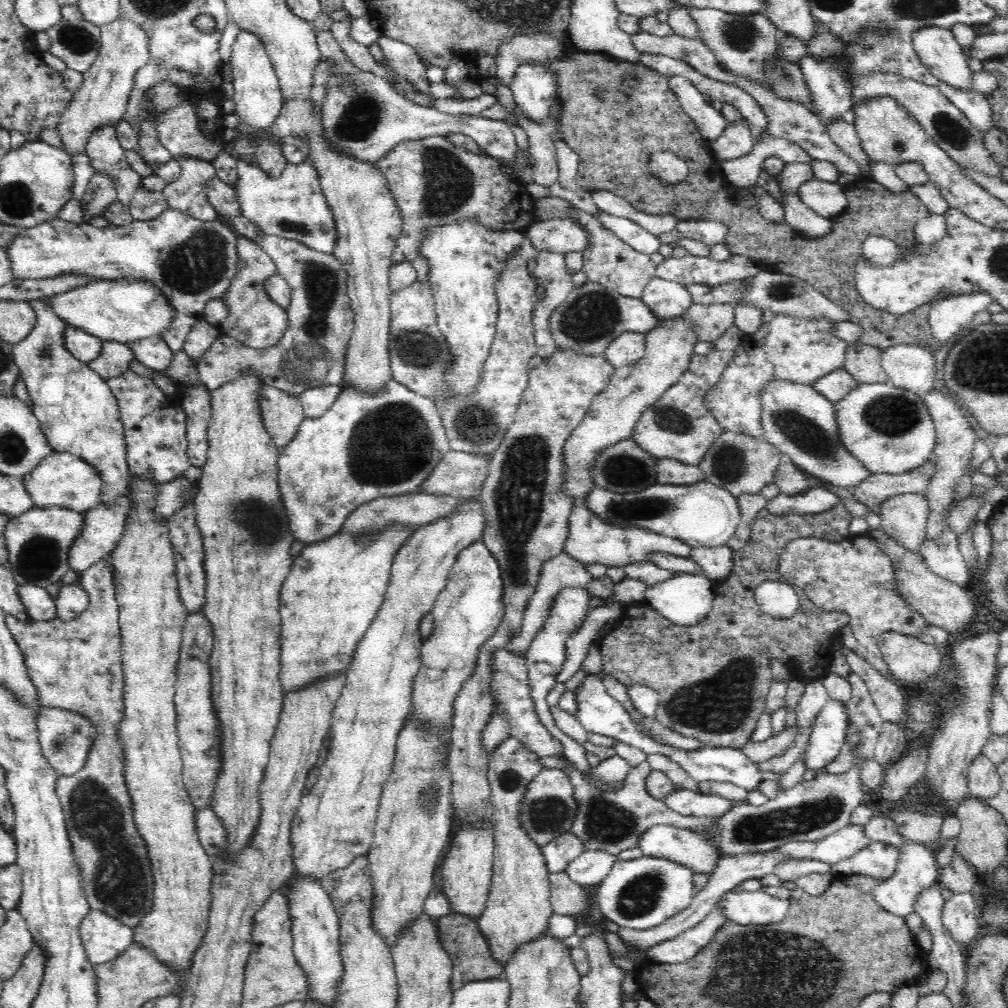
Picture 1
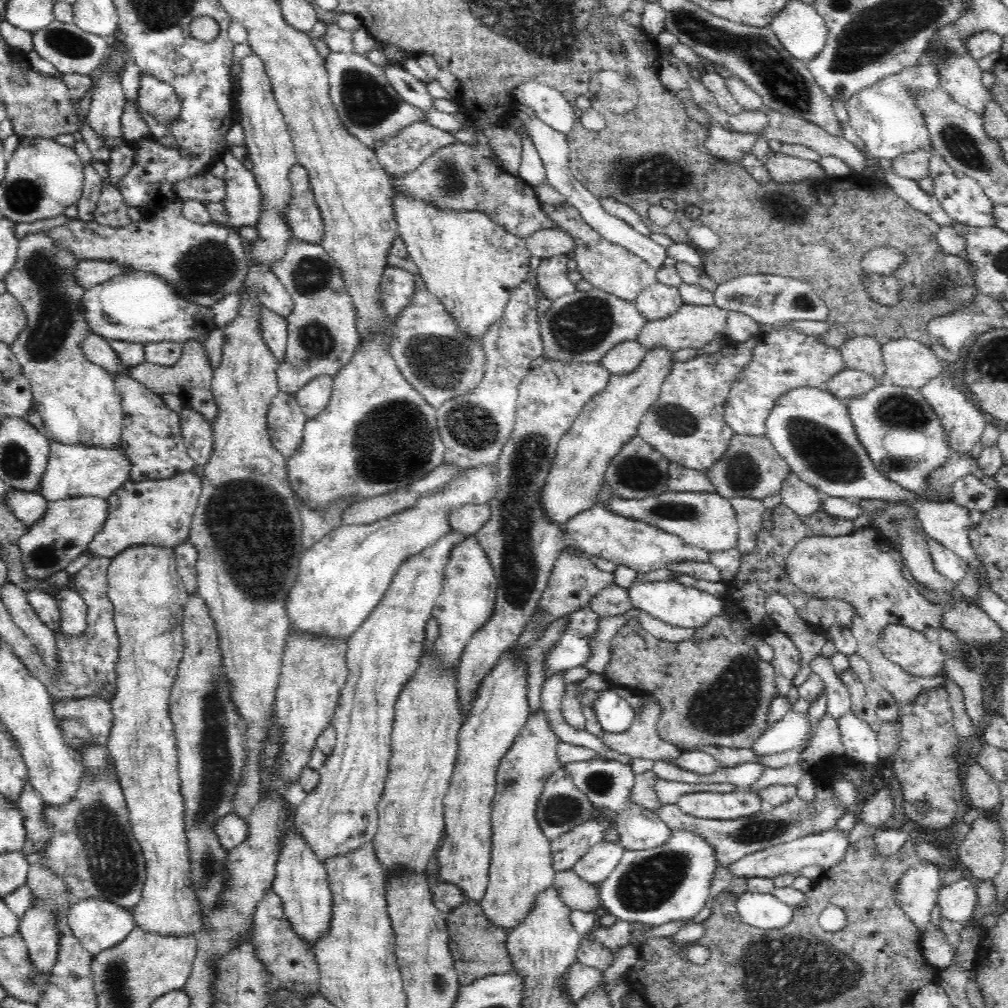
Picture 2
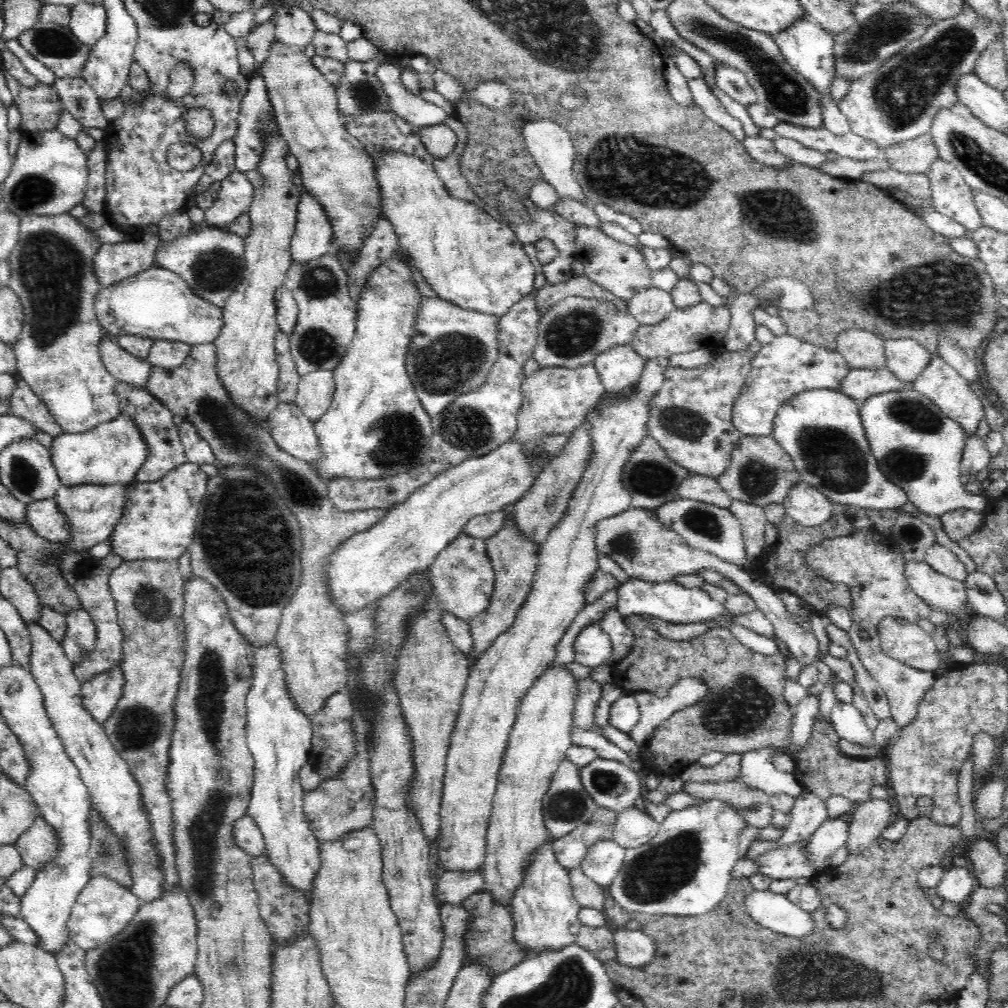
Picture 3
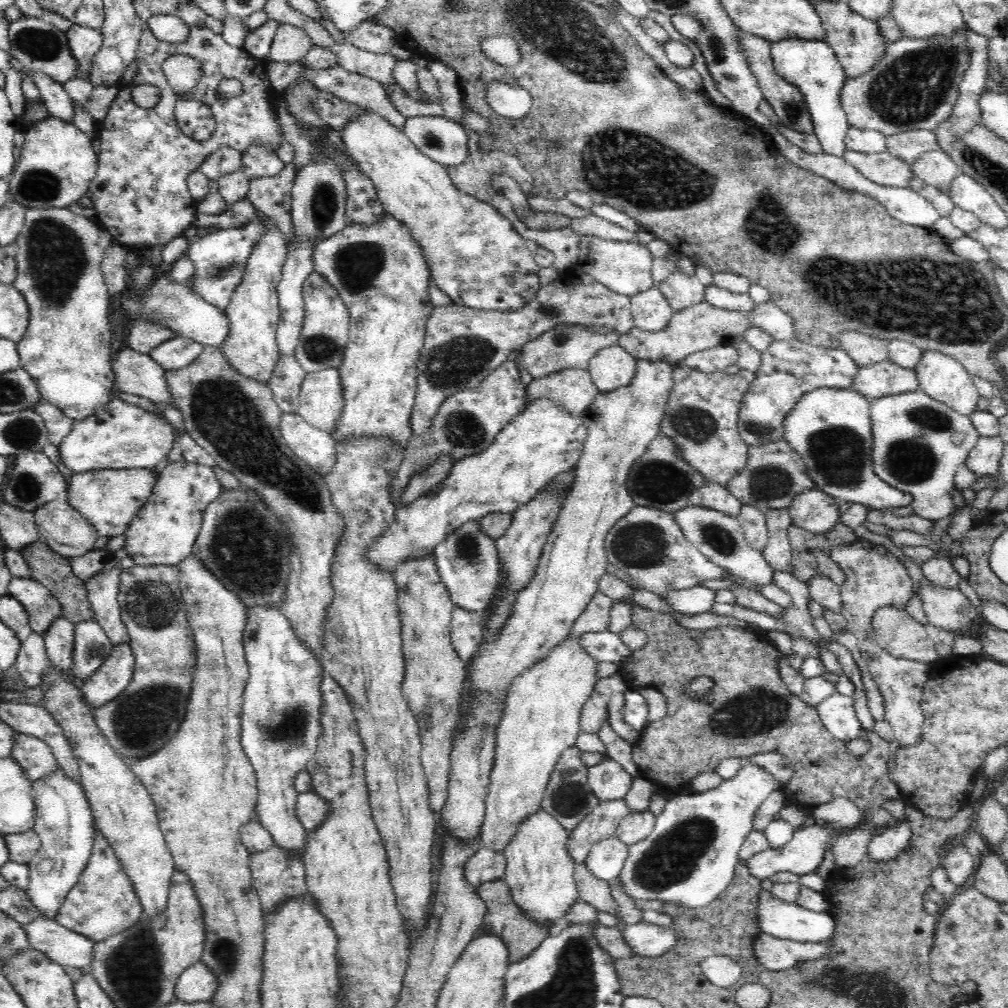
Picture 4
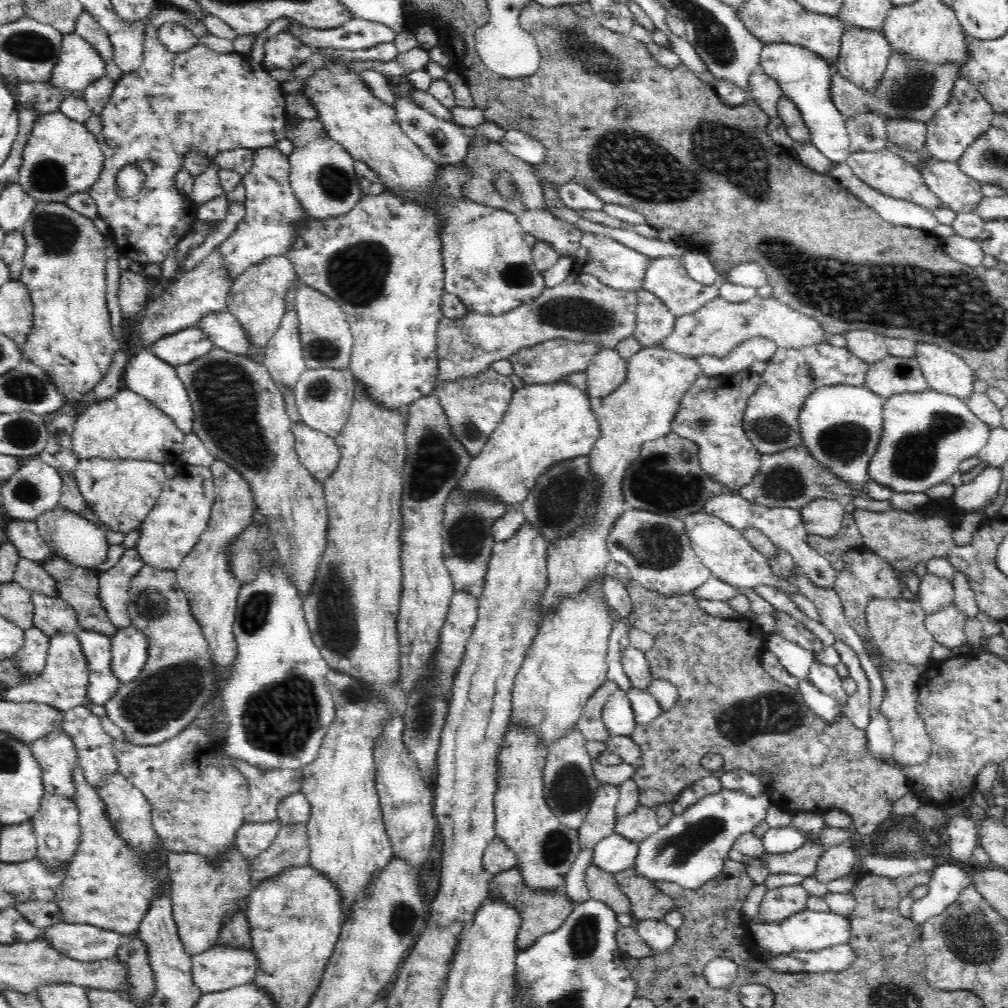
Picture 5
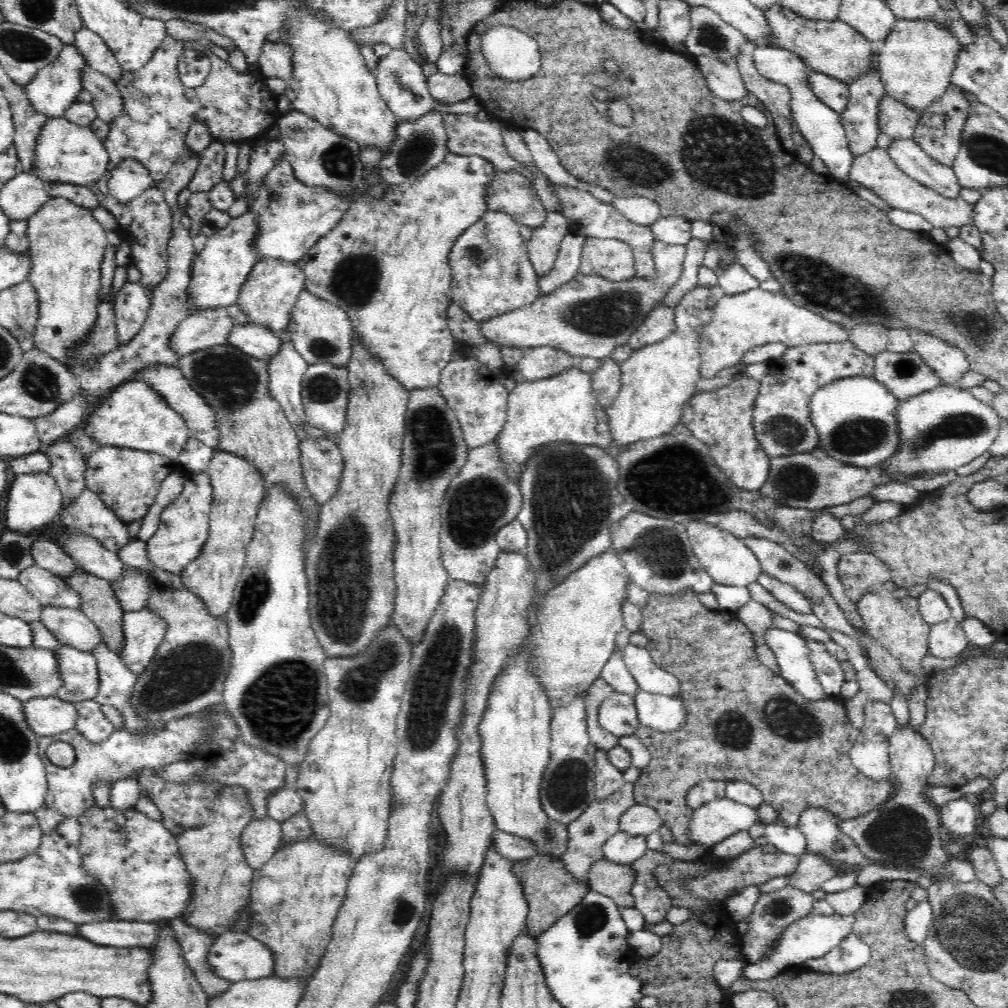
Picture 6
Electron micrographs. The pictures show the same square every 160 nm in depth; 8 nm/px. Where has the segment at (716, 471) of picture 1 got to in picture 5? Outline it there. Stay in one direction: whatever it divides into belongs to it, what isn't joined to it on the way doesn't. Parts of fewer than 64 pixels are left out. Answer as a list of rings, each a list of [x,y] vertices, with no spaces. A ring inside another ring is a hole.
[[[804,445],[788,447],[786,450],[760,454],[757,473],[736,492],[750,502],[769,507],[788,507],[800,510],[814,497],[837,499],[850,495],[847,486],[839,482],[828,469],[824,468]]]

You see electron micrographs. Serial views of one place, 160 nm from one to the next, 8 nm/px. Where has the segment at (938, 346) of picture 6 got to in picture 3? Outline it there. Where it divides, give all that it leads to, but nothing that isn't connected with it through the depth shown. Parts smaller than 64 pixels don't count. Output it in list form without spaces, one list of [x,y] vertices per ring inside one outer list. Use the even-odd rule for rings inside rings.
[[[934,356],[930,366],[916,378],[911,387],[936,404],[936,406],[939,406],[944,414],[949,415],[954,422],[957,422],[966,438],[976,433],[985,415],[984,404],[972,390],[971,383],[963,376],[960,376],[959,372],[956,372],[954,368],[948,366],[943,360]]]

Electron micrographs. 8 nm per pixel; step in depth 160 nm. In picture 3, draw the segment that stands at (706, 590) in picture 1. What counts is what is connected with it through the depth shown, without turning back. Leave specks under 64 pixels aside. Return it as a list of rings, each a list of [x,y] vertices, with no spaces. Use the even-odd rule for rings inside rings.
[[[623,578],[618,586],[618,600],[616,602],[618,611],[625,617],[628,615],[646,614],[655,619],[662,619],[676,624],[692,622],[725,622],[725,626],[734,639],[738,639],[746,648],[751,651],[772,656],[779,652],[776,643],[764,635],[754,632],[752,629],[736,621],[737,614],[728,611],[726,605],[714,600],[707,592],[700,587],[686,588],[674,580],[662,582],[650,582],[637,578]]]

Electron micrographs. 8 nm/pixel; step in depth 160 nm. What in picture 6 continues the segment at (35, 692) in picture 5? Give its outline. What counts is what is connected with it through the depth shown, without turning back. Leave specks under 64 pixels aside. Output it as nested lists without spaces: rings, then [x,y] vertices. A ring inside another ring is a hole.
[[[61,643],[55,650],[57,670],[61,685],[53,694],[58,700],[76,704],[84,700],[92,700],[97,693],[98,671],[94,655]]]

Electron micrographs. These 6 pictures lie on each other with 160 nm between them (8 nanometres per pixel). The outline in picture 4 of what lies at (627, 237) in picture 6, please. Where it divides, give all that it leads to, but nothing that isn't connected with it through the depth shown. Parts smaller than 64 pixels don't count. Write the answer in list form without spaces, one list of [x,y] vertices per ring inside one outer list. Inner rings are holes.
[[[678,256],[670,264],[673,274],[663,286],[658,287],[663,292],[665,298],[670,302],[672,310],[679,311],[687,306],[704,302],[705,288],[704,284],[699,282],[699,278],[688,277],[676,271],[676,262],[680,260]]]

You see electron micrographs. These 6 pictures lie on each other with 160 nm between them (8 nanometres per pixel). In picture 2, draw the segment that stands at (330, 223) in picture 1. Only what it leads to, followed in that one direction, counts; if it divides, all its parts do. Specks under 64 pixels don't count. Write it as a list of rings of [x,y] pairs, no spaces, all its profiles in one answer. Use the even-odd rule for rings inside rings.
[[[226,150],[222,156],[226,166],[225,188],[228,198],[224,198],[222,207],[228,209],[230,222],[227,226],[258,226],[262,220],[262,187],[256,182],[253,170],[248,170],[244,162]],[[294,164],[288,173],[290,198],[283,218],[292,237],[310,244],[320,244],[326,236],[322,211],[316,203],[308,169]]]

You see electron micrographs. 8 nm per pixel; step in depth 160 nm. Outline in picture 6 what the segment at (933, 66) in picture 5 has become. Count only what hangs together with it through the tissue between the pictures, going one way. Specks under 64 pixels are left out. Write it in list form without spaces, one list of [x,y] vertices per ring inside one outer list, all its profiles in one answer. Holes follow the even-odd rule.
[[[813,72],[810,74],[810,85],[812,91],[818,95],[822,102],[826,103],[832,110],[842,115],[850,101],[849,84],[824,73]]]

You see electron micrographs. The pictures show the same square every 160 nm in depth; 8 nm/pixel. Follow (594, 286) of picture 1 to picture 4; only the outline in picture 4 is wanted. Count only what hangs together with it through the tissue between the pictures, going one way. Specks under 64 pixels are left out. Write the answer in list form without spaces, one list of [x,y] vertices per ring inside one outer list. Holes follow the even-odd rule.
[[[558,324],[522,346],[518,367],[520,367],[520,372],[530,372],[532,378],[540,378],[542,375],[572,367],[588,369],[589,360],[599,350],[616,345],[620,337],[621,334],[610,326],[591,328],[591,326],[581,326],[581,324]]]

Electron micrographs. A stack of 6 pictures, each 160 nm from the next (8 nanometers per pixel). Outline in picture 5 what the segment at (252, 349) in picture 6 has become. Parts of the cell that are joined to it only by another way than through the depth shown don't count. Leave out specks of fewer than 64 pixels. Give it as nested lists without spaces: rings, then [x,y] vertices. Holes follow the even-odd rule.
[[[222,310],[207,313],[195,324],[198,331],[202,331],[214,347],[227,350],[232,354],[246,354],[249,342],[245,338],[240,323],[231,312]]]

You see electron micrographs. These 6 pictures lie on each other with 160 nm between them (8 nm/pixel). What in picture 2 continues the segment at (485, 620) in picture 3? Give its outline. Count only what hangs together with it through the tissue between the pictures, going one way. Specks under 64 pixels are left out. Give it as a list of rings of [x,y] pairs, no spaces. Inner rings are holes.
[[[545,359],[543,365],[531,369],[520,383],[513,431],[493,463],[497,487],[487,502],[489,519],[474,535],[489,556],[498,588],[494,614],[468,642],[455,676],[462,721],[474,710],[474,700],[486,676],[524,634],[536,612],[549,572],[568,543],[563,524],[546,513],[540,498],[560,439],[570,430],[584,405],[604,391],[610,375],[601,362]]]

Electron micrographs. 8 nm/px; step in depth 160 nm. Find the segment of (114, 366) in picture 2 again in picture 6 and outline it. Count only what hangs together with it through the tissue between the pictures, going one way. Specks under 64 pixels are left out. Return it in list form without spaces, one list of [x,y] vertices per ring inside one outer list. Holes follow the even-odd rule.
[[[154,363],[153,365],[143,366],[131,380],[143,382],[146,387],[150,387],[150,391],[160,395],[164,399],[164,403],[184,419],[185,424],[189,428],[190,438],[197,438],[204,444],[215,448],[219,436],[217,436],[217,430],[215,429],[212,409],[194,391],[184,373],[176,365]]]

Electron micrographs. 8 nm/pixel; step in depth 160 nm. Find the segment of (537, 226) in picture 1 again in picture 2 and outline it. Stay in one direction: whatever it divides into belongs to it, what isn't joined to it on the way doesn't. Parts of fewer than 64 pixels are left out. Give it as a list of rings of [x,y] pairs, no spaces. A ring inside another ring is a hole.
[[[560,227],[537,230],[525,239],[531,255],[540,259],[566,255],[575,248],[574,237]]]

